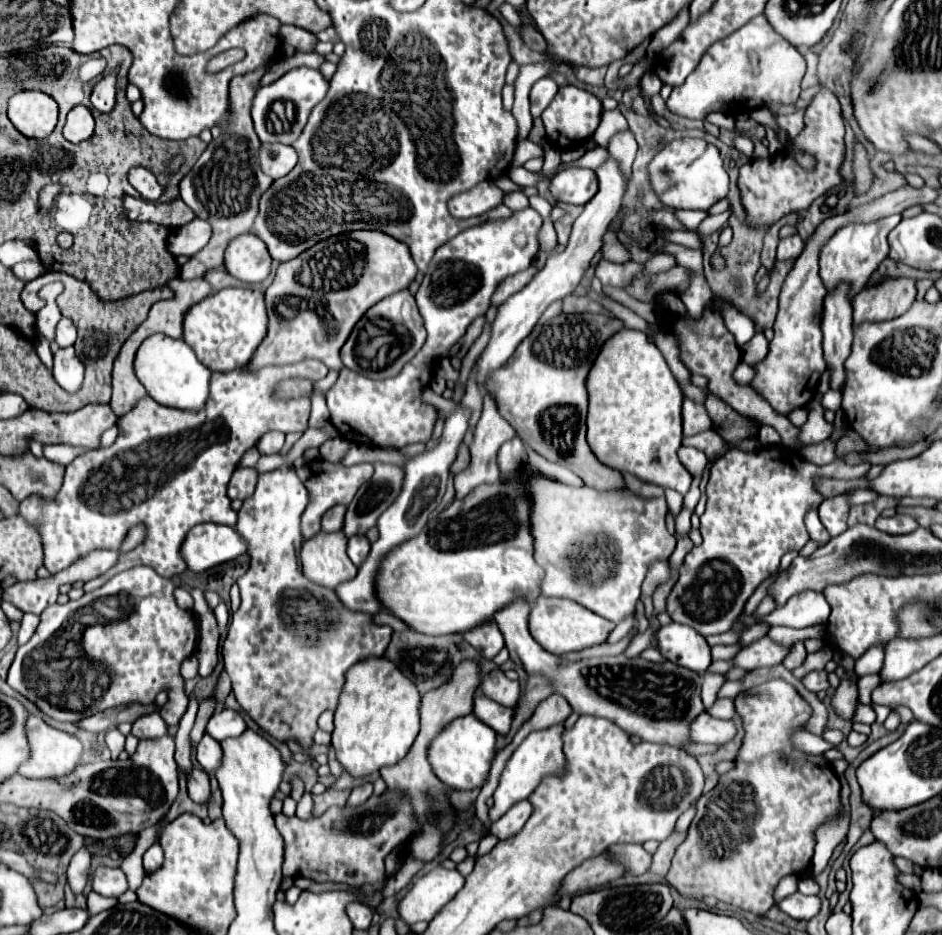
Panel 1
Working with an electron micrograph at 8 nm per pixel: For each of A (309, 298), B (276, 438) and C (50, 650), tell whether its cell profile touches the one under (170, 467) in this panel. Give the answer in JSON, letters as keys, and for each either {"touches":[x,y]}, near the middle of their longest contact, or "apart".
{"A":{"touches":[291,363]},"B":{"touches":[272,430]},"C":{"touches":[148,566]}}

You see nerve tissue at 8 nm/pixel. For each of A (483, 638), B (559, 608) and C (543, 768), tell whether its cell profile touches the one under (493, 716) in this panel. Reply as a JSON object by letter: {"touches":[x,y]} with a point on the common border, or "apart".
{"A":"apart","B":"apart","C":"apart"}

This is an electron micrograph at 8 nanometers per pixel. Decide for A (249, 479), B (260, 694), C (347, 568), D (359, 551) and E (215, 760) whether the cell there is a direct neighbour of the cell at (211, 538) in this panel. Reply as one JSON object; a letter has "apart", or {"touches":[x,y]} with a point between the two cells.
{"A":"apart","B":{"touches":[241,537]},"C":"apart","D":"apart","E":"apart"}

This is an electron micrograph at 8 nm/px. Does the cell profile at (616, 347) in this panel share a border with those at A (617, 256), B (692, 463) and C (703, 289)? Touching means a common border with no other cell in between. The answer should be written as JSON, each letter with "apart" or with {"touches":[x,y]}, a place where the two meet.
{"A":"apart","B":{"touches":[683,464]},"C":"apart"}

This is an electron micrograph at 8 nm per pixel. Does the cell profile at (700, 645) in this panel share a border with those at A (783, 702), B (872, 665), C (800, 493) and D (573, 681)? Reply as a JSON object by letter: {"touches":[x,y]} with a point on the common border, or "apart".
{"A":"apart","B":"apart","C":{"touches":[692,628]},"D":{"touches":[684,666]}}

